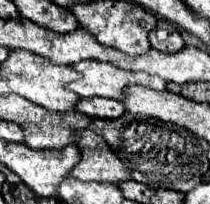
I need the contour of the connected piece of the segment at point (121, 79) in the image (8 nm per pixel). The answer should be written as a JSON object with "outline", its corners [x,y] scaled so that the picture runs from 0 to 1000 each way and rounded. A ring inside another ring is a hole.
{"outline":[[[400,289],[390,309],[362,309],[352,338],[390,358],[390,387],[362,397],[362,436],[343,417],[343,446],[371,475],[581,485],[581,426],[619,407],[686,417],[752,446],[790,426],[790,397],[771,397],[762,377],[695,368],[695,358],[619,358],[619,348],[543,328],[533,309],[486,309],[457,289]]]}

